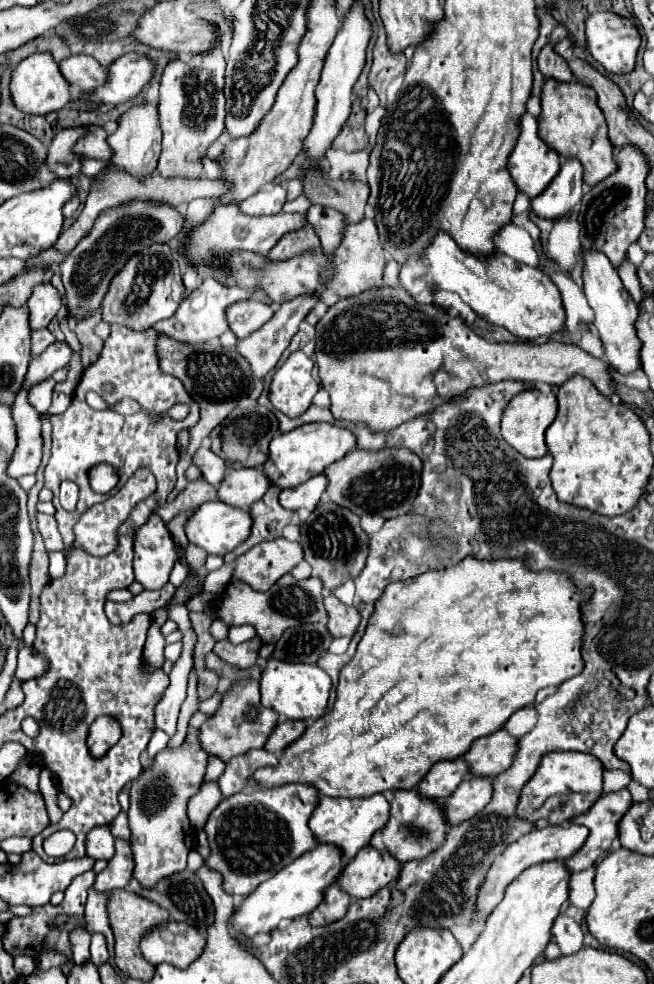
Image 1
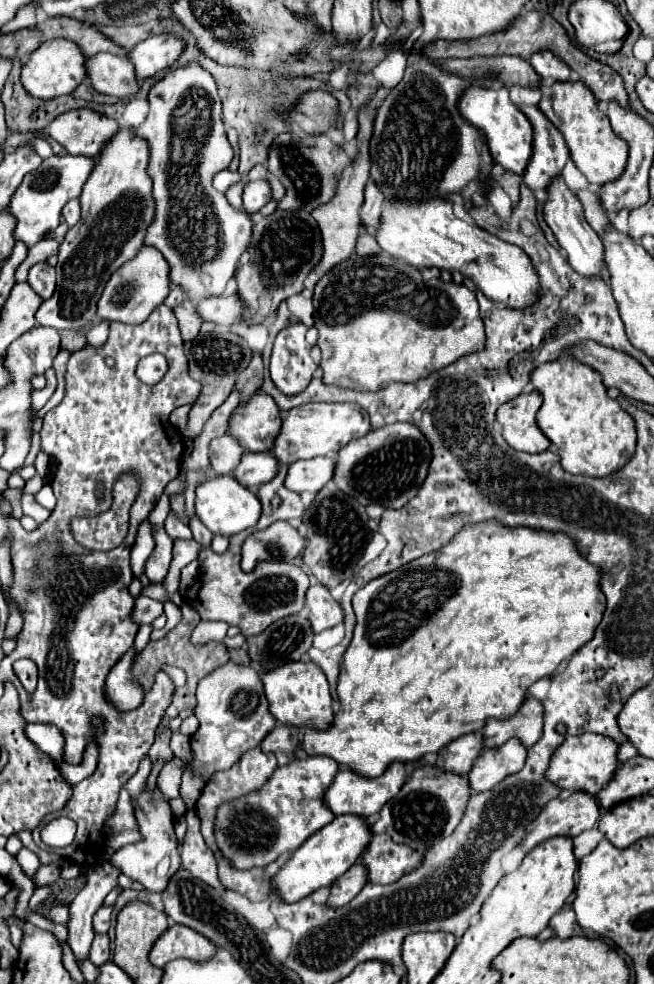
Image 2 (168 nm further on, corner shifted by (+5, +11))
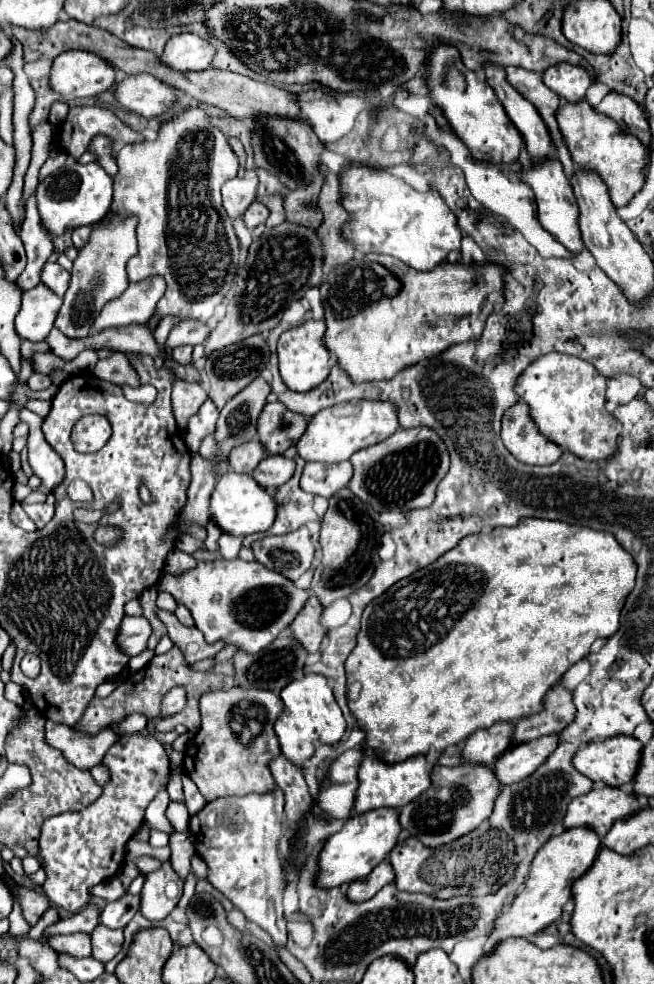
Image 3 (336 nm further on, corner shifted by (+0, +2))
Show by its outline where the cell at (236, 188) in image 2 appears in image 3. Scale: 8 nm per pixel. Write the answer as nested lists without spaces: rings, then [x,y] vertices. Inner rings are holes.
[[[238,218],[236,222],[234,222],[234,230],[236,230],[236,236],[238,236],[238,242],[240,242],[240,248],[248,248],[250,244],[252,244],[252,236],[250,236],[250,232],[242,226],[242,218]]]

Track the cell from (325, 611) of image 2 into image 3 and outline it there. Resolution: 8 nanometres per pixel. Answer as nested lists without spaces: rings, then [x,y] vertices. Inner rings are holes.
[[[310,596],[304,608],[290,624],[294,640],[298,640],[306,652],[318,652],[326,636],[326,630],[320,626],[320,614],[322,614],[322,604],[318,602],[318,598]]]

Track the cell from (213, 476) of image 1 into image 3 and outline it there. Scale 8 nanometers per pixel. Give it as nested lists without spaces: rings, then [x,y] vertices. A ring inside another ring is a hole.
[[[258,438],[238,446],[232,450],[230,454],[230,468],[234,472],[244,472],[244,474],[252,474],[252,470],[260,464],[260,460],[266,456],[266,448],[262,446],[262,442]]]

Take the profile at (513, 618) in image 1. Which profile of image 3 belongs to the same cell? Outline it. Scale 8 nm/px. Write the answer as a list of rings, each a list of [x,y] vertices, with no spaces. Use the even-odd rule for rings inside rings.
[[[526,518],[516,526],[496,526],[470,538],[464,538],[454,550],[448,550],[430,566],[416,570],[412,576],[396,582],[388,592],[372,600],[362,614],[362,630],[358,634],[358,644],[346,660],[348,684],[360,682],[362,690],[356,700],[350,700],[350,710],[358,720],[358,726],[366,730],[366,750],[378,752],[386,762],[406,760],[416,754],[442,754],[448,746],[464,742],[472,732],[480,728],[490,728],[494,722],[510,722],[530,716],[542,710],[542,700],[546,692],[562,678],[562,674],[576,664],[580,658],[588,656],[590,646],[598,638],[610,638],[618,630],[620,610],[626,604],[628,594],[636,584],[636,562],[630,552],[626,552],[614,538],[612,532],[592,530],[586,526],[574,526],[560,520]]]

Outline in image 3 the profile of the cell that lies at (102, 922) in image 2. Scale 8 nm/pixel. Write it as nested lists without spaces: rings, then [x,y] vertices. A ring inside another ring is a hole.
[[[124,894],[122,898],[106,904],[100,914],[100,922],[108,928],[124,928],[140,910],[140,894]]]

